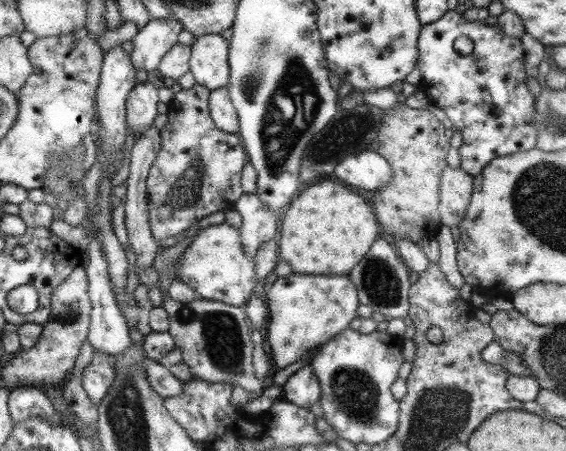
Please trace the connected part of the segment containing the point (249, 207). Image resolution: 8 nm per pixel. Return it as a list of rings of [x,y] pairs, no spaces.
[[[243,193],[233,204],[233,209],[241,215],[242,223],[238,231],[241,233],[242,248],[246,256],[254,260],[259,246],[273,238],[277,232],[277,216],[261,199],[253,193]]]

